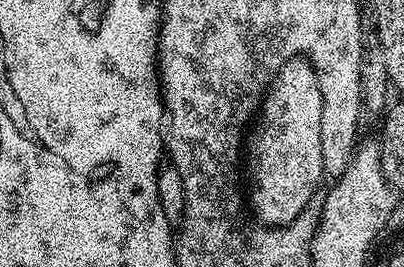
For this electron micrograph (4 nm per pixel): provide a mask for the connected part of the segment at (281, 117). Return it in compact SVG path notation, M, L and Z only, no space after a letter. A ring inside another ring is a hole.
M295 55L293 59L286 61L286 65L282 65L282 69L278 69L278 73L268 84L258 108L258 118L246 139L246 171L248 167L248 179L252 182L250 211L259 222L270 227L285 227L315 200L312 198L315 197L320 182L325 182L326 179L322 161L321 125L322 89L318 85L316 70L309 59L305 59L303 55Z

